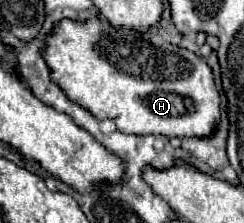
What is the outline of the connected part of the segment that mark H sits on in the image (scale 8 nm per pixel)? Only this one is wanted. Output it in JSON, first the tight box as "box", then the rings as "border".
{"box":[43,18,221,138],"border":[[[93,18],[93,20],[87,20],[85,24],[77,24],[73,20],[61,20],[59,26],[53,30],[53,34],[47,38],[47,44],[43,48],[43,56],[45,56],[45,62],[47,66],[51,68],[51,76],[53,80],[65,90],[65,94],[81,104],[83,108],[87,108],[93,116],[97,116],[99,120],[105,120],[105,118],[111,118],[117,128],[125,134],[161,134],[161,136],[177,136],[177,138],[201,138],[201,136],[211,136],[221,120],[221,96],[219,96],[219,90],[215,86],[215,78],[213,78],[213,70],[207,66],[207,62],[203,58],[199,58],[197,54],[189,52],[189,50],[183,50],[183,48],[177,48],[169,42],[165,42],[161,36],[151,36],[151,30],[145,32],[145,34],[137,34],[133,30],[115,30],[109,22],[101,20],[101,18]]]}

